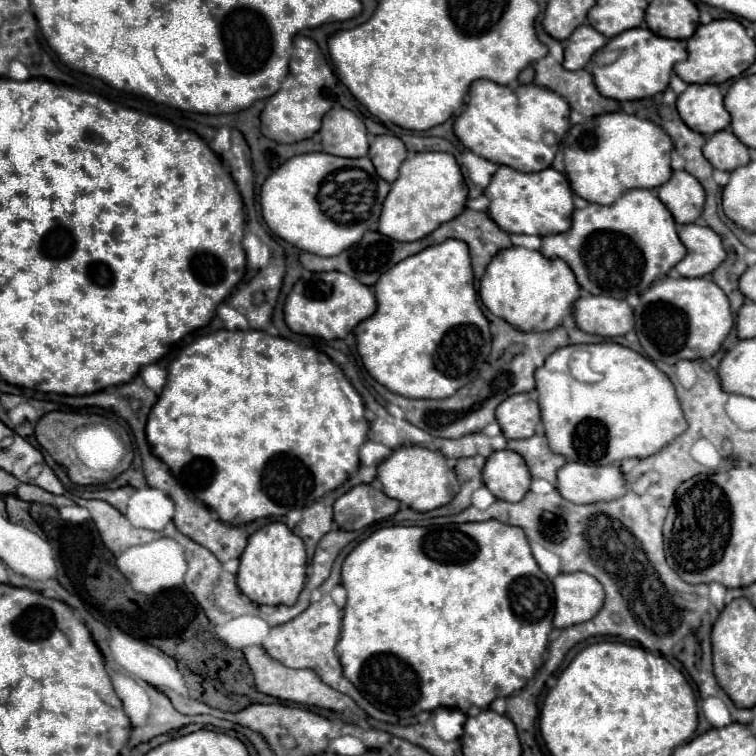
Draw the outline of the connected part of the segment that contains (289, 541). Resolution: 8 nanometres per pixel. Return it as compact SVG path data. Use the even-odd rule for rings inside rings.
M271 521L257 529L239 557L237 587L257 605L293 605L305 585L305 545L285 523Z

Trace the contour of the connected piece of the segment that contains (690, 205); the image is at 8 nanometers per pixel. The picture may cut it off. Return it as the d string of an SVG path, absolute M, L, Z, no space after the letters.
M673 171L671 179L657 189L657 197L671 211L677 225L697 221L705 203L701 183L687 171Z

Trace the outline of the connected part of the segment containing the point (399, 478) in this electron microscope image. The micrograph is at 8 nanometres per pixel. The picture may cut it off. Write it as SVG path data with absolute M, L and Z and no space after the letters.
M403 445L377 467L377 477L383 483L383 493L409 505L415 511L431 511L447 505L459 491L455 471L447 465L447 459L439 451L431 451L421 445Z

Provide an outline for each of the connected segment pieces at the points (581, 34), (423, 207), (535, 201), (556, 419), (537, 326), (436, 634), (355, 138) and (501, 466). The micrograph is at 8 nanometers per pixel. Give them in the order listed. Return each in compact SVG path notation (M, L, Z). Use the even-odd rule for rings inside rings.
M581 25L575 33L565 41L565 61L563 67L569 71L583 69L595 51L603 49L607 43L605 35L599 35L591 25Z
M423 151L413 153L403 161L399 179L391 185L391 191L383 203L379 217L379 233L395 241L417 241L433 233L441 223L451 221L459 211L465 209L467 183L461 167L451 153Z
M499 165L491 183L485 187L485 197L491 201L489 217L507 233L551 235L571 227L573 193L567 177L553 167L539 173L521 173L507 165Z
M611 341L569 345L557 349L545 359L543 367L535 371L535 381L541 421L549 447L551 451L563 455L567 461L611 465L629 457L649 457L667 447L687 429L687 421L683 417L671 379L641 353Z
M509 247L499 251L499 255L489 263L481 279L479 297L493 315L503 317L515 329L549 331L561 325L565 315L571 315L571 303L579 299L579 291L575 275L563 259L547 259L539 251Z
M497 519L443 527L383 527L361 541L345 557L341 569L341 585L347 591L347 601L343 609L343 627L341 639L337 643L337 655L343 663L343 673L347 679L371 705L379 707L381 711L393 713L397 717L413 717L421 711L435 711L437 707L451 707L463 713L469 713L469 709L487 709L493 699L509 697L513 691L519 691L529 679L533 679L539 665L543 663L543 653L547 651L549 633L553 629L553 585L533 559L529 541L521 527L513 527Z
M335 105L323 115L321 125L323 151L339 157L365 157L369 151L369 137L365 123L349 109Z
M495 451L483 467L485 487L503 501L521 501L531 487L531 475L523 457L515 451Z

